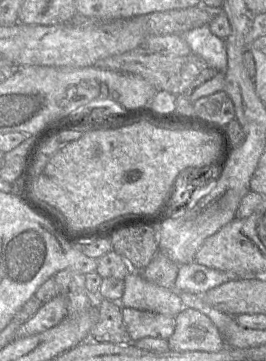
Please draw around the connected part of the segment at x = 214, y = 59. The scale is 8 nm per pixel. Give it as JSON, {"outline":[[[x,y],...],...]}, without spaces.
{"outline":[[[210,24],[180,34],[190,47],[191,53],[201,57],[209,66],[226,74],[228,57],[225,40],[212,34]]]}

